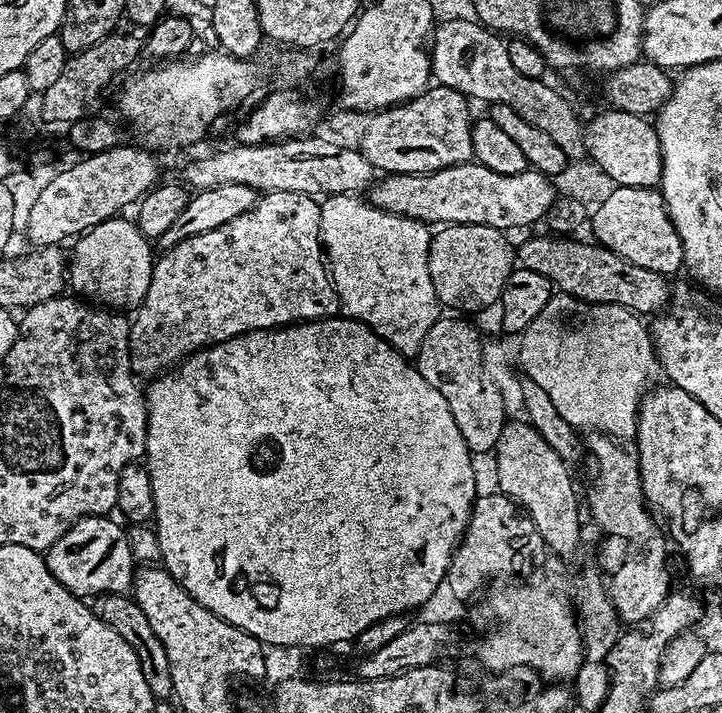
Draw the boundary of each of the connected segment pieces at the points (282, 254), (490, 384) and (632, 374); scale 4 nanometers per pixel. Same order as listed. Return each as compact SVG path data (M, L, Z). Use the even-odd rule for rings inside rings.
M265 192L257 199L256 204L246 214L238 214L238 218L230 218L230 222L226 222L226 226L218 226L214 230L206 230L206 234L194 234L175 244L172 248L167 249L163 253L164 257L157 259L152 265L152 277L150 278L150 290L146 290L146 298L141 302L138 311L134 316L134 324L138 329L138 336L141 341L144 340L148 343L148 348L157 356L160 360L176 360L175 362L183 361L185 358L197 353L202 348L210 348L214 344L220 344L224 340L229 340L235 336L241 336L247 332L257 332L263 328L283 328L289 324L299 324L301 322L307 322L310 320L322 320L325 318L331 318L341 311L340 299L336 293L335 286L332 285L332 277L330 275L330 269L326 263L326 252L322 247L322 241L320 238L320 206L319 203L313 197L306 194L294 194L293 192Z
M444 314L437 319L430 333L432 364L436 367L434 380L442 398L446 398L446 406L450 406L450 414L454 414L454 422L469 452L491 453L502 433L506 413L493 369L489 361L488 364L484 361L484 340L479 330L468 320L471 319L460 314Z
M554 294L546 302L546 310L538 314L532 323L530 337L536 347L537 384L550 394L550 402L558 406L558 414L566 418L569 426L577 430L592 428L593 433L611 436L628 442L636 435L636 411L640 409L640 398L649 387L652 371L657 371L658 355L649 329L637 313L619 304L588 304L575 300L573 296Z

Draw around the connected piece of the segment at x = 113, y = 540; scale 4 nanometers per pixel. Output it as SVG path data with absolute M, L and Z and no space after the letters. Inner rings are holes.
M107 515L84 516L54 542L46 553L48 569L66 590L81 598L95 598L102 592L127 593L132 586L134 561L128 533Z

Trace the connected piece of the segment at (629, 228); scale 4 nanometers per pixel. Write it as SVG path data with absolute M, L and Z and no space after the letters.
M617 186L610 198L595 205L590 216L591 224L596 235L595 243L626 258L626 262L634 262L634 266L654 270L665 278L672 278L676 271L684 268L682 238L678 238L678 230L674 230L674 222L666 210L664 196L656 188Z

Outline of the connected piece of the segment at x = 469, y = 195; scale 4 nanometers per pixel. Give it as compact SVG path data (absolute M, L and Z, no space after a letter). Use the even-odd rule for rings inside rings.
M469 162L455 164L449 168L439 168L436 172L397 172L384 174L367 189L368 203L378 206L387 212L399 216L409 216L412 220L422 220L429 226L452 224L481 224L503 230L524 228L527 224L543 221L551 204L558 197L553 181L545 173L537 170L519 172L518 174L498 174L498 170L490 170L486 166Z

